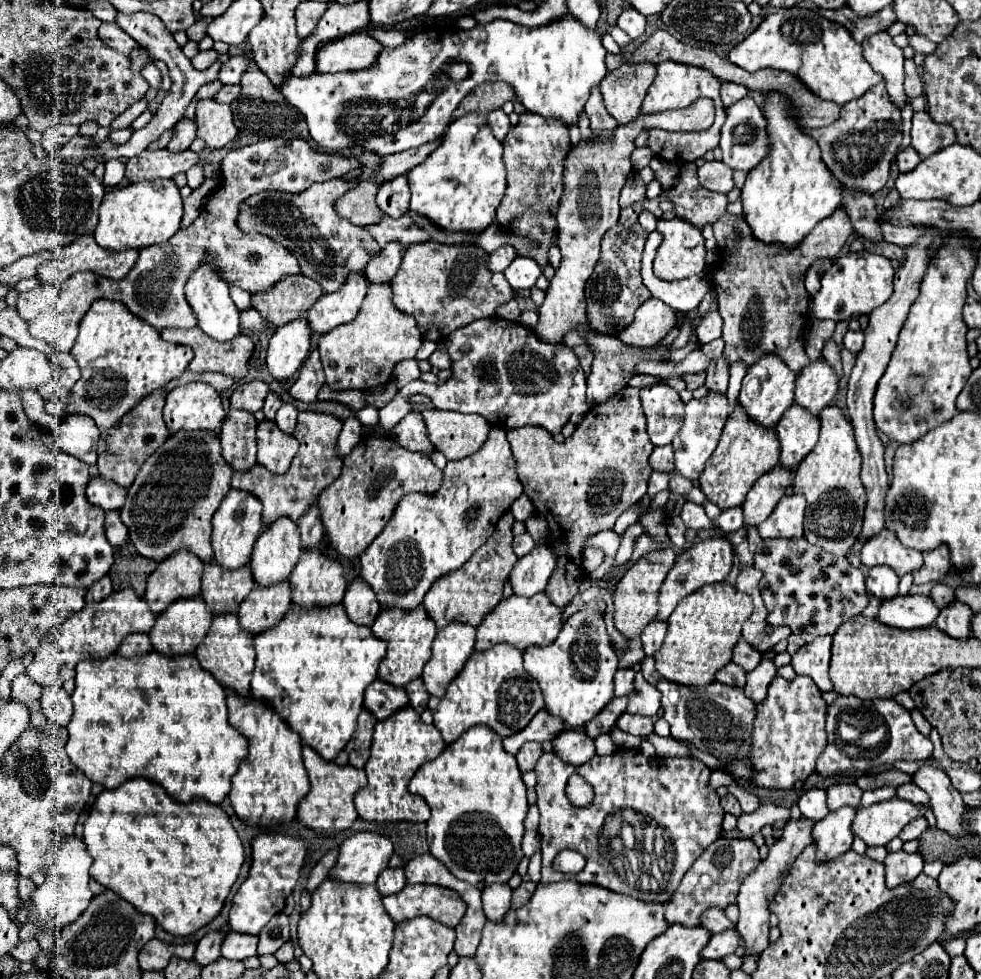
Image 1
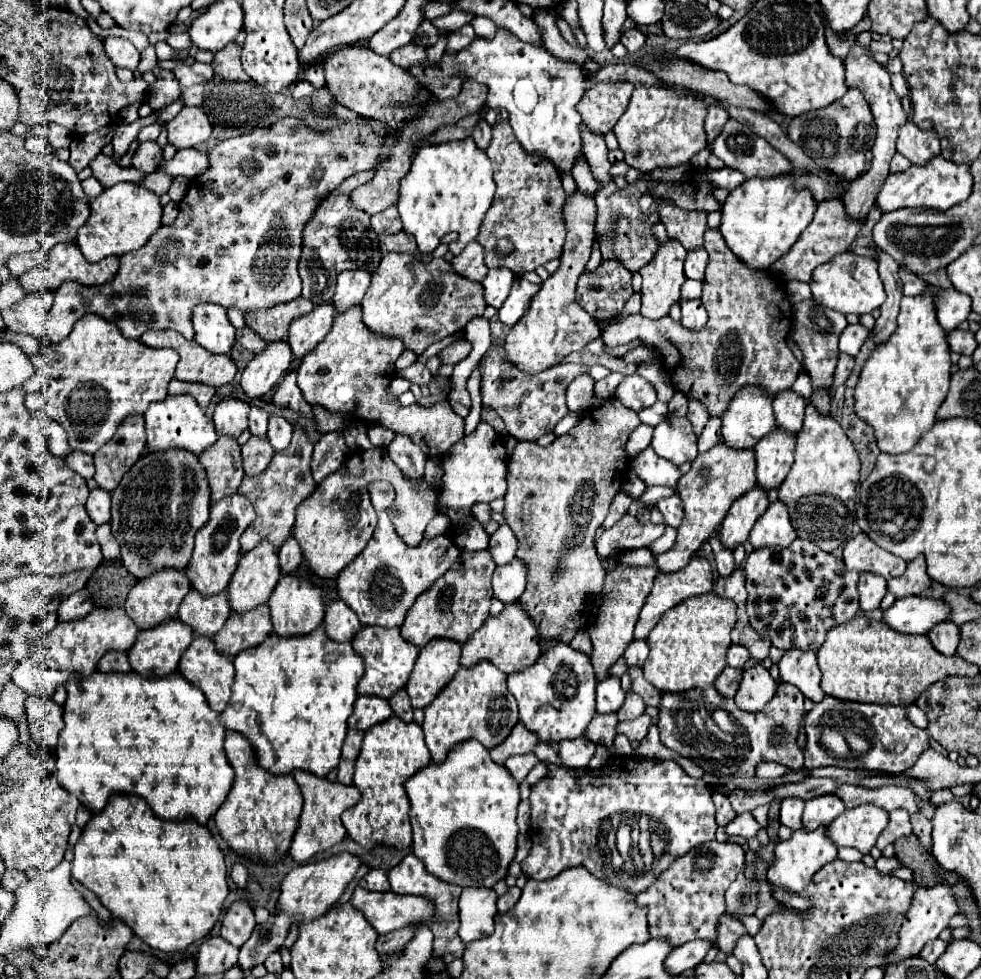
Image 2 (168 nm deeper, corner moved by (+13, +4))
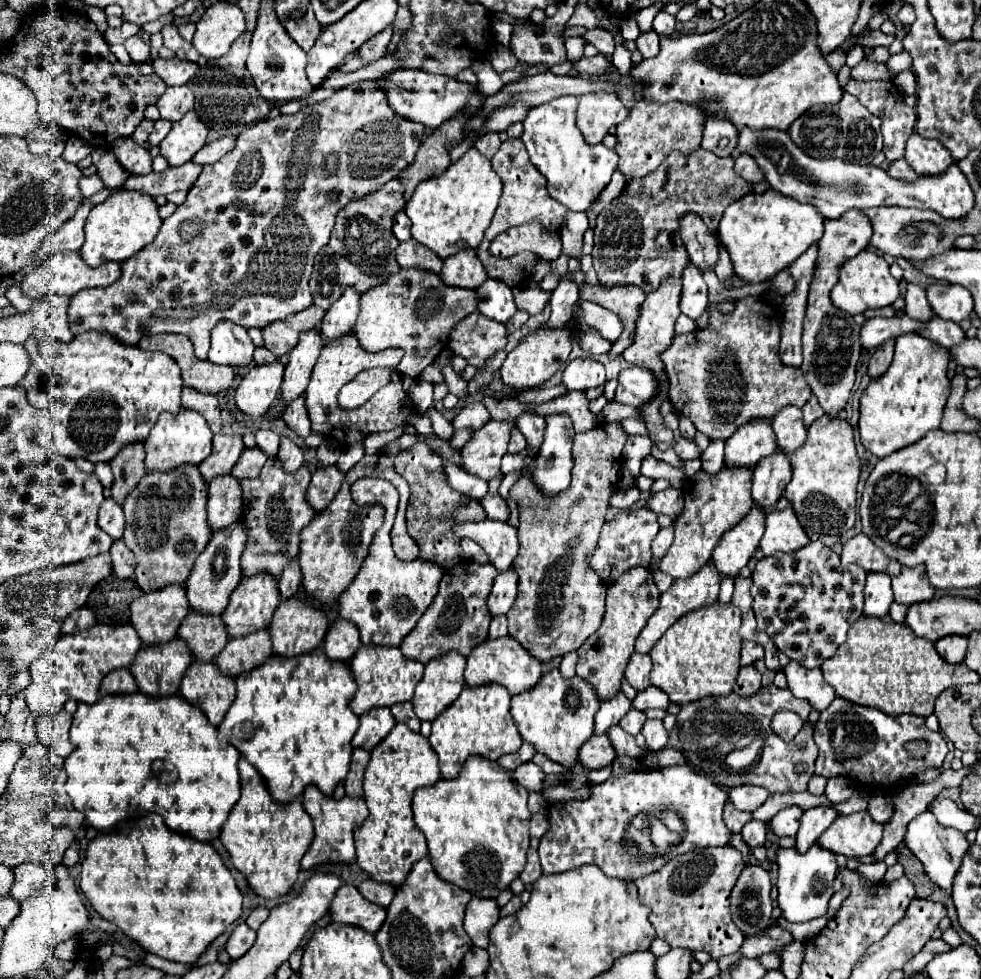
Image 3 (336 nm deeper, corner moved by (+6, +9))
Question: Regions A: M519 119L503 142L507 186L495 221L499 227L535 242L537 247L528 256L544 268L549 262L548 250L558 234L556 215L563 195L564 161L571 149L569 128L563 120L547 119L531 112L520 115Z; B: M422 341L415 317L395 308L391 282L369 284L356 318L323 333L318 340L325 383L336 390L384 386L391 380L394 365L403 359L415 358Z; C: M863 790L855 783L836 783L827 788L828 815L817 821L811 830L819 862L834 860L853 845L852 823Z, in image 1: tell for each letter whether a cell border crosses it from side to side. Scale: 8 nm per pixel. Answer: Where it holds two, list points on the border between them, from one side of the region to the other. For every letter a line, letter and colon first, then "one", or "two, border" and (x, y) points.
A: one
B: one
C: two, border (856, 808), (845, 805), (829, 812)

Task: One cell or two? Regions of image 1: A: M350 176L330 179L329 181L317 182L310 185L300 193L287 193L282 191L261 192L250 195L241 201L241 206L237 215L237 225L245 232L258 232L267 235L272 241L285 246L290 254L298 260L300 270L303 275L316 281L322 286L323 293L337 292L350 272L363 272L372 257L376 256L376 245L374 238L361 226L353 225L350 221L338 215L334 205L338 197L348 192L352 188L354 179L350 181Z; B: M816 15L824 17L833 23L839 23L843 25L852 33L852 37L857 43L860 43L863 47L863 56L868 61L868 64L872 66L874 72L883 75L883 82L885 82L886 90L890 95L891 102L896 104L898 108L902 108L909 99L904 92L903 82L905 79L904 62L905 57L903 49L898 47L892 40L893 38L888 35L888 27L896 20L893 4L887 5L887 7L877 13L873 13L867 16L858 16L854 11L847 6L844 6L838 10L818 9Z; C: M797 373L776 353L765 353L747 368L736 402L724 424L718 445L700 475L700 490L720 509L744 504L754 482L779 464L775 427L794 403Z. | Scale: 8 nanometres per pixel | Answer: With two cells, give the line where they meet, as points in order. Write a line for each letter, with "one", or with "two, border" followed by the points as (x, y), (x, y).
A: one
B: two, border (886, 30), (882, 29), (871, 34), (861, 44)
C: two, border (740, 401), (742, 409), (760, 426), (774, 428)

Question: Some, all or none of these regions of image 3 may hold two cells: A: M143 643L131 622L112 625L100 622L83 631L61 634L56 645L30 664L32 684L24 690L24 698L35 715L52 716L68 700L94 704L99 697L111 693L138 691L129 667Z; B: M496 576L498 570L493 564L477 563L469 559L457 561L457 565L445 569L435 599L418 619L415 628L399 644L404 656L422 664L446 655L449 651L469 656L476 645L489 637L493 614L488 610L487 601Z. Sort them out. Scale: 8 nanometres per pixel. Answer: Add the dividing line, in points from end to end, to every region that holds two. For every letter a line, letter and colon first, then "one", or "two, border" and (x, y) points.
A: two, border (128, 668), (120, 666), (111, 669), (100, 681), (97, 690), (99, 696)
B: one

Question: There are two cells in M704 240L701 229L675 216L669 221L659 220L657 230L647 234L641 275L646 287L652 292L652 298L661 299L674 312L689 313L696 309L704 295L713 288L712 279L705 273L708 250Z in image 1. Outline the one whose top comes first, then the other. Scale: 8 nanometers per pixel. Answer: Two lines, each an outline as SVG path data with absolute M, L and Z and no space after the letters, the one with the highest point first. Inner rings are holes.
M674 216L669 221L659 220L657 222L657 231L663 237L653 260L653 272L656 277L659 277L659 280L685 280L687 277L693 277L693 275L705 272L708 250L701 229L695 228L694 225L689 224L689 221Z
M657 230L647 234L641 261L641 275L643 275L646 287L652 292L652 298L661 299L666 305L672 307L674 312L689 313L692 309L697 308L704 299L704 295L713 288L712 279L703 272L693 275L693 277L687 277L685 280L659 280L659 277L656 277L653 272L653 260L662 240L662 234Z

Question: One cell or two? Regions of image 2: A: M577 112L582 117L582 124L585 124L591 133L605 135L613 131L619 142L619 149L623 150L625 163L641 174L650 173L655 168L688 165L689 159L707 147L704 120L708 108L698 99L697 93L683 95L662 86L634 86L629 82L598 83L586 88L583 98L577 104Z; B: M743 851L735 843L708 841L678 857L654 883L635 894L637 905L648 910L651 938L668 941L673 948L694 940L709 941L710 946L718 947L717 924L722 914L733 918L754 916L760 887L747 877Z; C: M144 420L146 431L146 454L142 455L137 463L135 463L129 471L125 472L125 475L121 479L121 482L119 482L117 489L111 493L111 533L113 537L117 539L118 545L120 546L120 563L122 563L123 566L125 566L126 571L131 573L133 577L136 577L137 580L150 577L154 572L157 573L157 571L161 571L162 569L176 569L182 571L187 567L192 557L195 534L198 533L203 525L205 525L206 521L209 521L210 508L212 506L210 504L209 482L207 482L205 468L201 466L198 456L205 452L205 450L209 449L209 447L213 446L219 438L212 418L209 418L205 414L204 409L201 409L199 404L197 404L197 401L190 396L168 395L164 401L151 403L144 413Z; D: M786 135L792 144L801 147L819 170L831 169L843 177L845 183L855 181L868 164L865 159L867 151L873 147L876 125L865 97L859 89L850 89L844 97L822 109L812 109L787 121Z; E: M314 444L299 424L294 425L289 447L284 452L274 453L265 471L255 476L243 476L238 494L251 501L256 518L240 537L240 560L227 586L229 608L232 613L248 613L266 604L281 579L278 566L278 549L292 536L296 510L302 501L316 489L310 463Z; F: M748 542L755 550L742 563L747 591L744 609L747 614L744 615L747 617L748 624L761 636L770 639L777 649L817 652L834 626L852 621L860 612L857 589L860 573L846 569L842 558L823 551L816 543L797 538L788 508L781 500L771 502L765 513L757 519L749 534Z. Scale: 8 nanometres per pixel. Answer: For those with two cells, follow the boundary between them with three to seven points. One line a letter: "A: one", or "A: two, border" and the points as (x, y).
A: two, border (635, 86), (626, 108), (612, 130)
B: two, border (745, 868), (735, 877), (723, 895), (726, 913)
C: two, border (146, 452), (167, 448), (182, 448), (189, 450), (197, 456)
D: one
E: two, border (277, 550), (266, 539), (263, 539), (253, 548), (241, 554)
F: two, border (797, 538), (786, 546), (765, 546), (755, 549)

